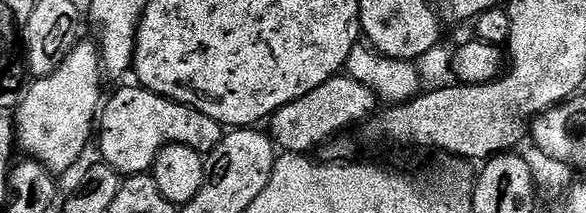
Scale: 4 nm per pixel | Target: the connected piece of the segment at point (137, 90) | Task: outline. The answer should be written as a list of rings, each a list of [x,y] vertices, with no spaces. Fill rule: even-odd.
[[[131,86],[118,88],[109,99],[107,96],[98,115],[99,158],[121,177],[151,172],[160,150],[172,143],[207,153],[223,141],[225,128],[218,121],[206,117],[206,113],[198,113],[198,109],[147,91],[145,87]]]

